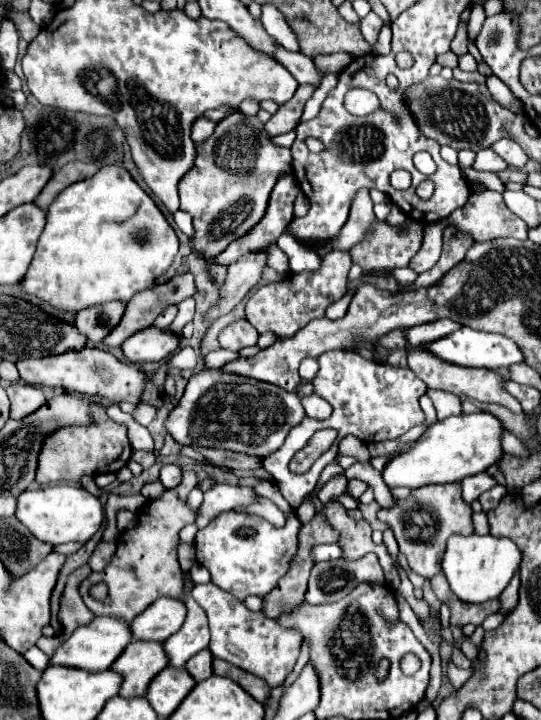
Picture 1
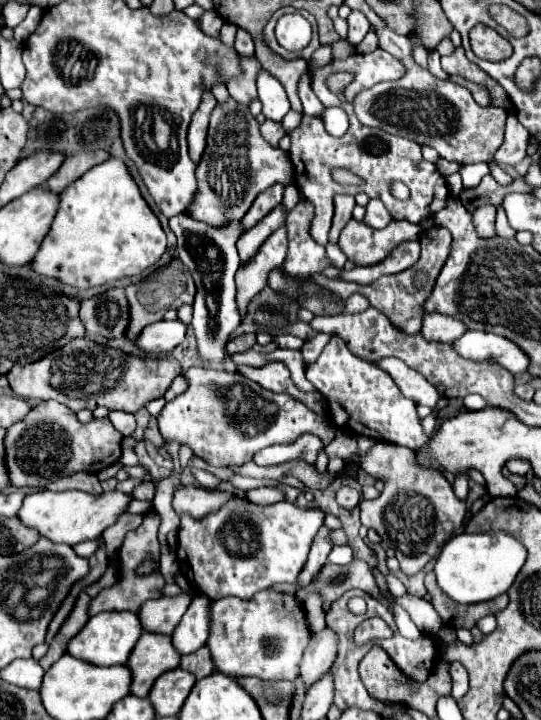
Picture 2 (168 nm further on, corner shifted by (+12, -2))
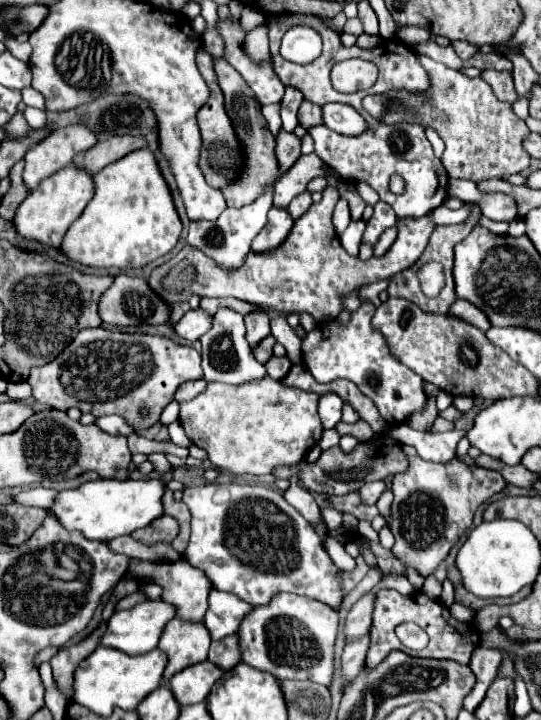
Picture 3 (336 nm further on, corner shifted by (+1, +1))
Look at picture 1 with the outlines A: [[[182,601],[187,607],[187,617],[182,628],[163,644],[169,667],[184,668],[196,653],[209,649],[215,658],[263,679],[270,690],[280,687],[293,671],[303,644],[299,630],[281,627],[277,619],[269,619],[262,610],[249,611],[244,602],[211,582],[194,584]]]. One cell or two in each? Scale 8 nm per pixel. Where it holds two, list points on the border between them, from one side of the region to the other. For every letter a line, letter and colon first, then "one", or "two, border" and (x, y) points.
A: two, border (190, 591), (190, 596), (204, 611), (208, 623), (209, 648)

